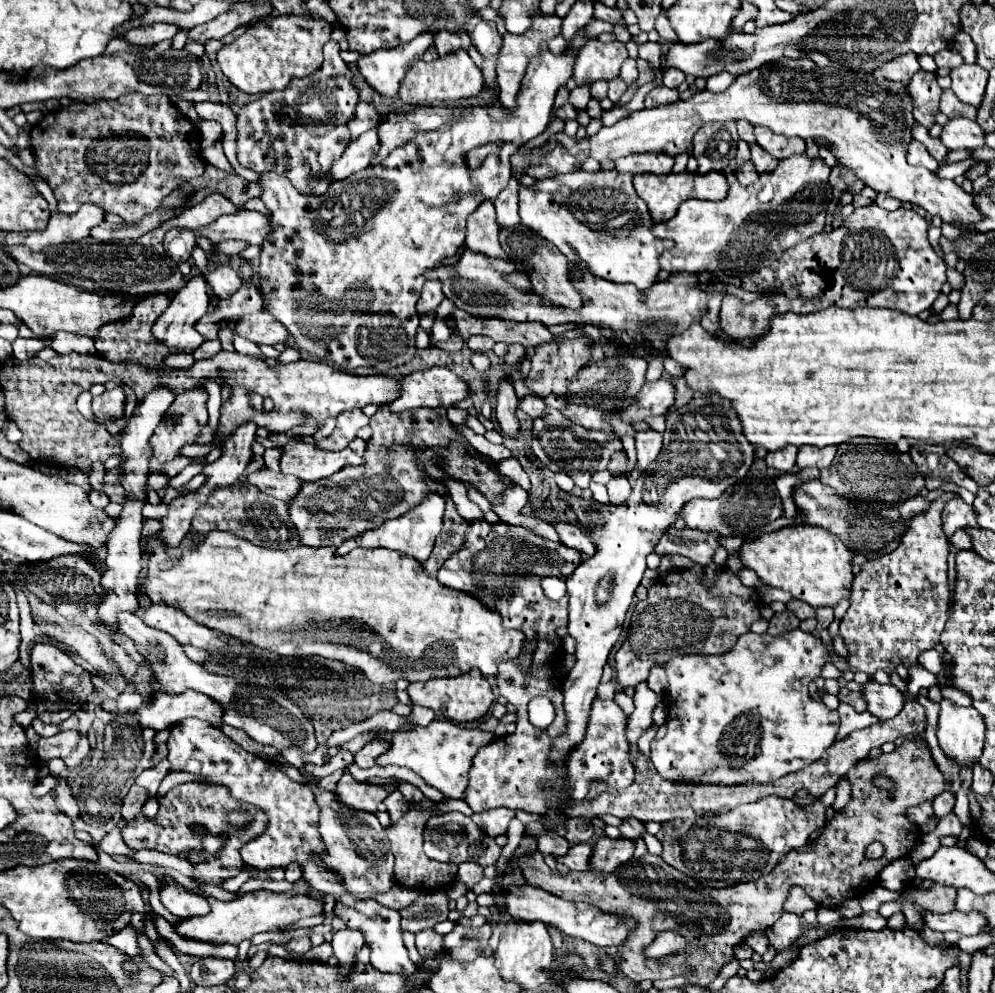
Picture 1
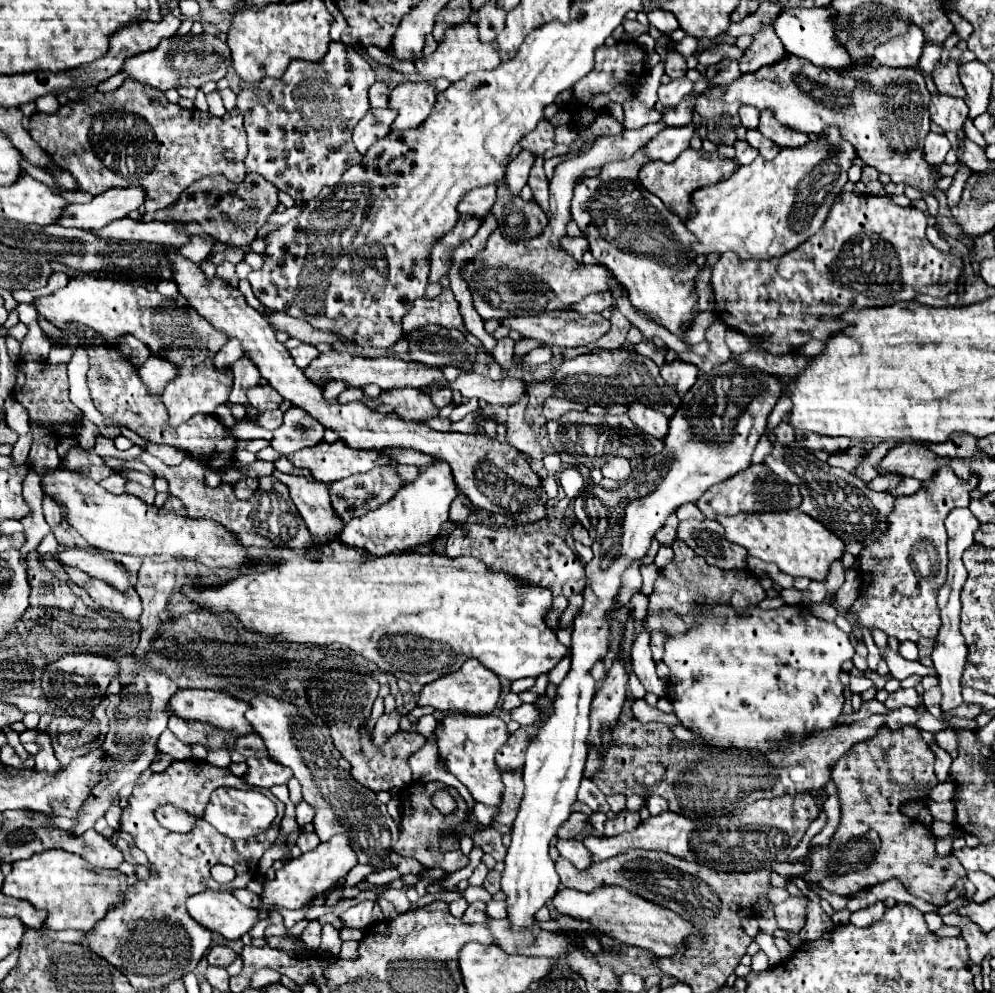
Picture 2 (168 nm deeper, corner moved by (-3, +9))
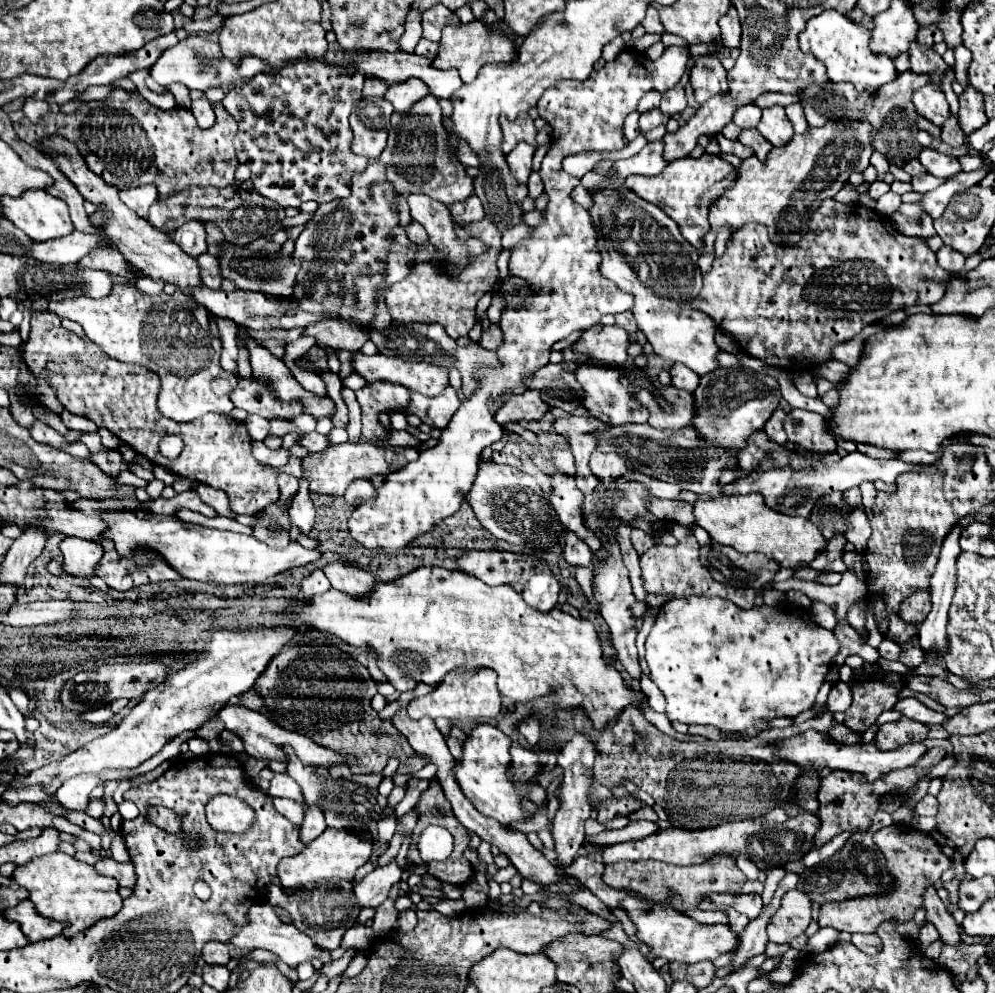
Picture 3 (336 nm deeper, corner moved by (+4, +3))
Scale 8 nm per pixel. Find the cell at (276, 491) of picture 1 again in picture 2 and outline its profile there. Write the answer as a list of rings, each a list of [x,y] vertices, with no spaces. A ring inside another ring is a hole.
[[[274,471],[272,475],[290,487],[290,497],[306,521],[314,545],[324,549],[326,555],[332,555],[332,549],[328,545],[332,541],[338,541],[344,523],[336,511],[332,511],[326,485],[320,481],[308,481],[304,477],[290,477],[280,471]]]

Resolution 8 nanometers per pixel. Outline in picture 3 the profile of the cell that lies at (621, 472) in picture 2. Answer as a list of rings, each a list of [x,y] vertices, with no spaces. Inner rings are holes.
[[[593,451],[589,469],[605,485],[615,483],[619,477],[627,473],[625,461],[621,461],[621,457],[613,457],[613,453],[599,453],[599,451]]]

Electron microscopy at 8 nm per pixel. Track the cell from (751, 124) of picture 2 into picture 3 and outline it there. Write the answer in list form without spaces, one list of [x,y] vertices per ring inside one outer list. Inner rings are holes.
[[[743,105],[733,115],[733,123],[741,129],[753,129],[759,119],[761,119],[761,109],[755,105]]]

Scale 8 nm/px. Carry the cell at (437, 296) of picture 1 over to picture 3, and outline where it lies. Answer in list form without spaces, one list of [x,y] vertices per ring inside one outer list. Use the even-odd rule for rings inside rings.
[[[477,195],[475,197],[469,197],[469,201],[461,203],[461,205],[453,205],[451,209],[451,215],[457,223],[457,227],[465,227],[473,221],[481,221],[485,215],[483,215],[483,209],[481,209],[481,201],[477,201]]]

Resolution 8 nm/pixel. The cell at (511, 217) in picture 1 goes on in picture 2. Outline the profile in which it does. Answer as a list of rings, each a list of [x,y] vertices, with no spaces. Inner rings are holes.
[[[524,149],[510,161],[508,171],[506,171],[506,181],[508,181],[508,187],[514,195],[518,195],[520,189],[526,185],[532,163],[534,163],[532,151],[524,151]]]

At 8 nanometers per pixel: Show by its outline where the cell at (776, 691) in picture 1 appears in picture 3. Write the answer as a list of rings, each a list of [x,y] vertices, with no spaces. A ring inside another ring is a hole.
[[[681,597],[681,599],[671,599],[669,603],[665,603],[659,609],[659,615],[655,619],[655,625],[647,637],[645,643],[645,659],[649,665],[649,677],[653,679],[653,683],[657,683],[657,687],[663,691],[665,699],[667,699],[667,717],[669,721],[683,721],[689,725],[713,725],[719,731],[729,731],[729,733],[739,733],[747,727],[751,727],[755,721],[773,721],[777,717],[795,717],[803,711],[809,711],[815,707],[817,701],[817,693],[819,687],[825,681],[827,671],[833,665],[835,655],[839,653],[839,641],[835,639],[833,631],[819,627],[805,611],[791,607],[789,603],[781,603],[781,605],[761,605],[761,607],[753,607],[749,611],[739,609],[735,603],[721,599],[721,597]]]

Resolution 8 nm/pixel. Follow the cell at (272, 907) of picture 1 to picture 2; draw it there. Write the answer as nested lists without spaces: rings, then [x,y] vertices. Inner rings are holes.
[[[334,835],[332,839],[320,843],[314,851],[310,853],[302,853],[296,859],[290,859],[280,871],[276,871],[276,879],[266,881],[266,879],[258,879],[264,885],[264,893],[262,893],[262,903],[260,909],[270,909],[274,905],[286,907],[286,909],[302,909],[308,905],[308,901],[328,889],[330,885],[334,885],[334,881],[338,881],[340,877],[346,877],[346,873],[358,865],[358,857],[354,853],[354,849],[348,843],[346,835]]]

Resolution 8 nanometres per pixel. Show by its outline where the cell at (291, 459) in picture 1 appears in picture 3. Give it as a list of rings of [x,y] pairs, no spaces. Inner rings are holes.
[[[341,443],[341,445],[331,445],[325,451],[319,453],[309,453],[305,459],[301,459],[301,469],[303,477],[309,481],[309,489],[313,493],[323,493],[323,495],[343,495],[345,489],[357,481],[357,479],[369,479],[375,475],[389,475],[397,471],[401,465],[415,461],[417,459],[417,449],[381,449],[365,443]]]

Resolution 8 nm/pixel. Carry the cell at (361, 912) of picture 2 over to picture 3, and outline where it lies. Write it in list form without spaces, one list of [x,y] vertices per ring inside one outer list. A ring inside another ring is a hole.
[[[389,863],[387,867],[377,867],[375,871],[371,871],[359,885],[355,885],[353,893],[355,893],[355,901],[359,905],[359,909],[365,907],[377,907],[381,905],[387,897],[389,897],[389,889],[393,887],[393,883],[401,881],[401,869],[397,867],[397,863]]]

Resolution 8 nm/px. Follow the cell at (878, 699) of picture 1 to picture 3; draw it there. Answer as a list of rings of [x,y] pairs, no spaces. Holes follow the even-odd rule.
[[[915,697],[899,699],[893,709],[899,711],[901,715],[905,715],[905,717],[909,717],[909,719],[915,719],[915,721],[921,721],[921,723],[925,723],[925,725],[929,725],[929,723],[931,723],[931,725],[937,725],[937,723],[941,725],[941,723],[947,721],[947,717],[945,717],[943,713],[937,713],[937,711],[925,707],[925,705],[923,705],[919,699],[915,699]]]

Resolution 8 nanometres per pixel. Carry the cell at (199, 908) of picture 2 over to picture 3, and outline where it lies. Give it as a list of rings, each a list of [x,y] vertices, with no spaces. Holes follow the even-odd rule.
[[[253,905],[247,913],[245,925],[235,925],[235,935],[231,937],[229,945],[241,949],[241,951],[253,951],[253,949],[269,949],[273,951],[281,961],[285,961],[289,967],[297,967],[303,961],[309,961],[311,957],[319,957],[323,963],[329,963],[329,953],[321,951],[313,945],[313,941],[301,933],[295,925],[285,925],[279,921],[279,917],[273,911],[265,911],[265,905]]]

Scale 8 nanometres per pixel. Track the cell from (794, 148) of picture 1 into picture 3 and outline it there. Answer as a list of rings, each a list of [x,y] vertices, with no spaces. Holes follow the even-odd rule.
[[[775,105],[769,109],[763,109],[763,117],[757,125],[757,131],[773,145],[783,147],[793,137],[793,125],[785,115],[785,109]]]

